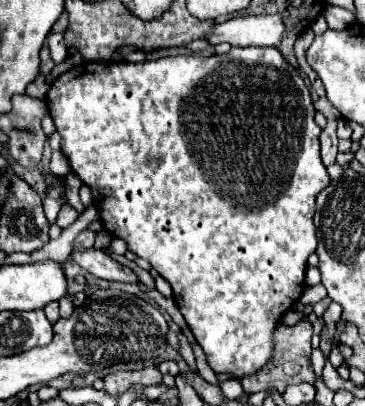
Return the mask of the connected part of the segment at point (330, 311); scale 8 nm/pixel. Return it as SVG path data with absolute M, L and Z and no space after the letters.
M330 303L326 311L324 312L325 326L321 332L321 336L325 336L330 340L333 339L336 331L337 323L341 319L342 307L338 303Z

